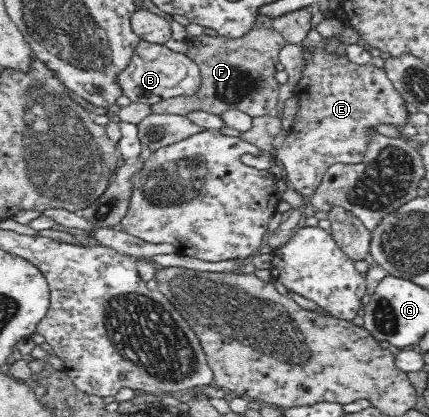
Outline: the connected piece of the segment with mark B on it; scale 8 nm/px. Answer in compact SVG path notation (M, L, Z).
M142 40L131 57L131 63L118 76L118 82L133 103L152 105L175 96L191 96L201 86L201 74L197 64L187 54L173 52L164 44Z

